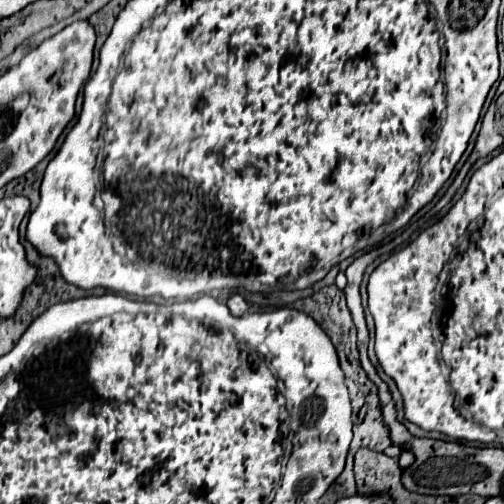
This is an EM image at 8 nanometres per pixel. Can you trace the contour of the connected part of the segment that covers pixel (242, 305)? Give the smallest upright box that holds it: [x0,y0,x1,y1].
[228,295,248,317]

